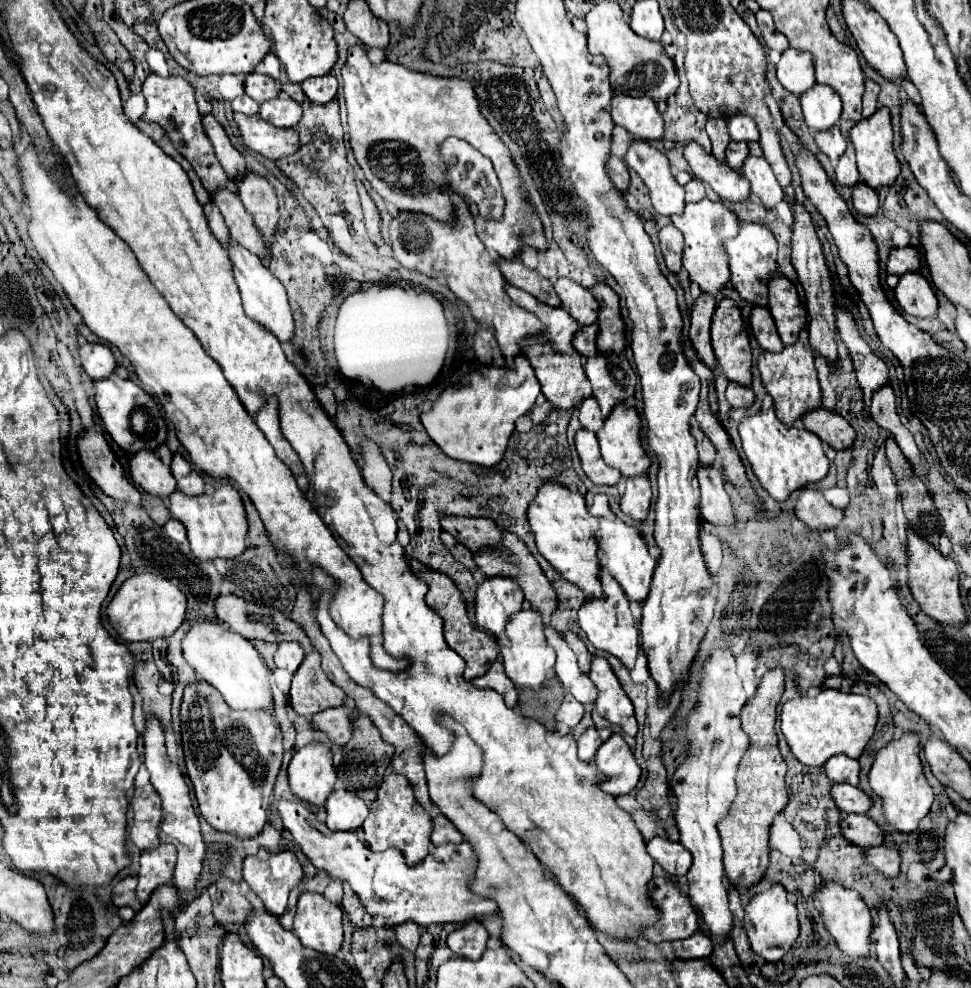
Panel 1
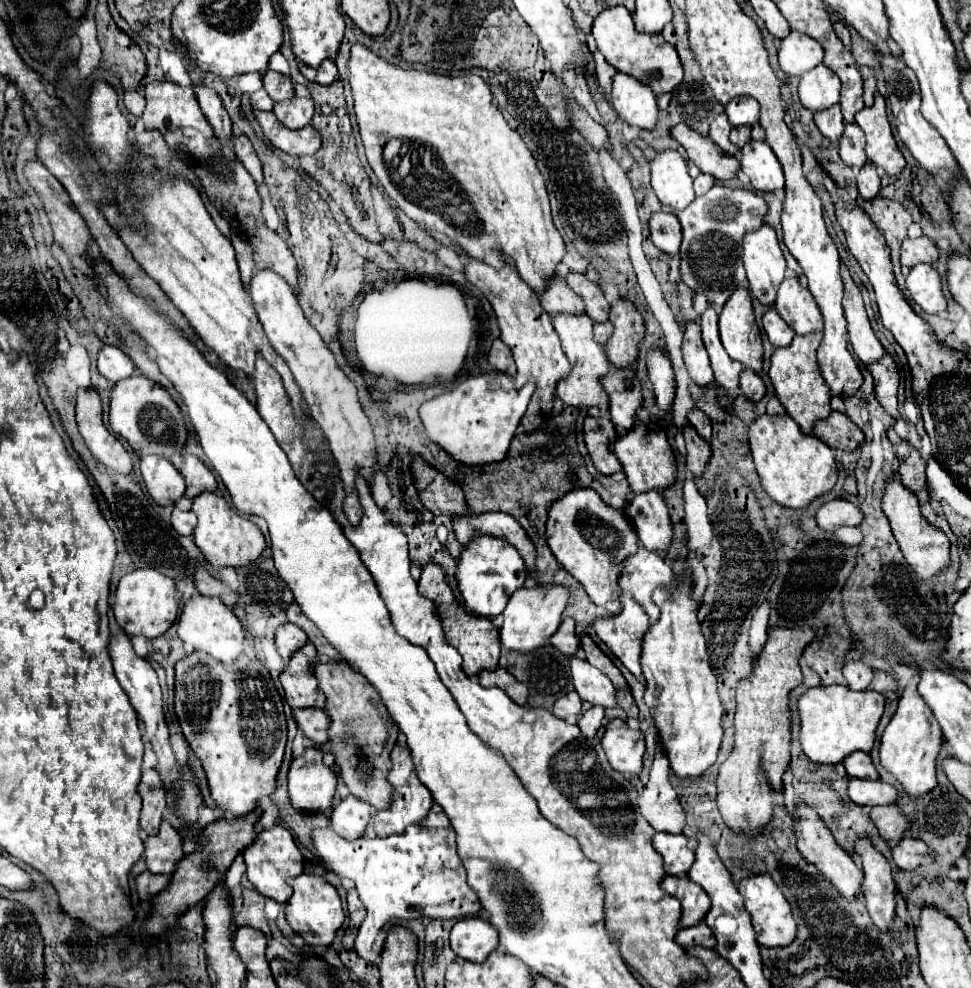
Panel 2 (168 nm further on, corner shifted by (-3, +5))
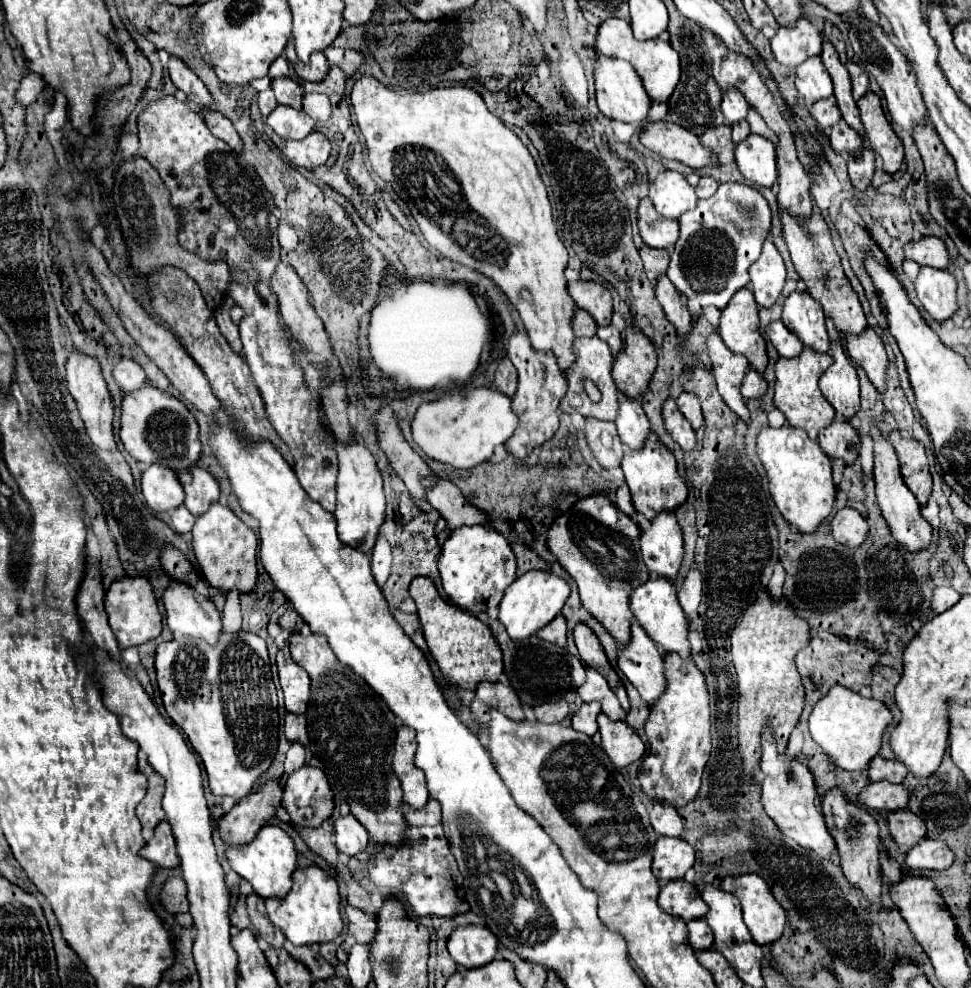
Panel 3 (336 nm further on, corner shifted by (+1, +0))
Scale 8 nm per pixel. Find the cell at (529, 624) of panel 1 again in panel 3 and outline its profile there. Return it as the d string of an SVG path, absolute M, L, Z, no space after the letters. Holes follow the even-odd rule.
M533 570L533 572L519 576L517 582L513 582L505 590L505 596L499 604L499 610L501 610L499 620L505 626L509 638L519 642L519 640L525 640L525 638L537 634L541 628L545 628L561 612L565 600L569 598L569 592L571 592L569 584L563 578L547 574L547 572Z

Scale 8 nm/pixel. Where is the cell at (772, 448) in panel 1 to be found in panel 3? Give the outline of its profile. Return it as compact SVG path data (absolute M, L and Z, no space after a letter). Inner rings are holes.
M761 428L757 436L757 454L767 472L769 492L783 518L799 528L799 532L815 532L823 518L833 510L835 484L831 476L831 460L821 446L801 428Z

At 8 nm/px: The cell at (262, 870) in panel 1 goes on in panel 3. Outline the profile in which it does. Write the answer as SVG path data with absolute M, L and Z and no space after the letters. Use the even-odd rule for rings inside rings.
M263 826L251 844L227 848L227 858L229 858L231 868L243 880L247 880L261 898L265 898L265 900L283 898L289 892L291 876L293 876L295 864L297 864L297 854L295 854L291 836L285 830L281 830L279 826Z

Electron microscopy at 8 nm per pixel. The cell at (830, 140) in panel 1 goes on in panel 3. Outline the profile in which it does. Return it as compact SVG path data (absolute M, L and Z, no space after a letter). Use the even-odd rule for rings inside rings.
M831 96L829 100L819 100L817 104L813 104L809 108L811 116L815 118L817 126L821 130L829 130L833 128L833 124L837 124L841 120L841 114L839 114L839 108L837 108L837 102L835 102L835 96Z

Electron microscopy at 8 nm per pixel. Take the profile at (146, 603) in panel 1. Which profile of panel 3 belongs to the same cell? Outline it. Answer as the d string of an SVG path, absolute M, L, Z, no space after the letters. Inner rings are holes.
M127 576L123 580L113 582L105 594L105 612L109 616L109 626L121 648L141 646L161 634L163 616L159 614L159 604L155 598L155 590L145 576Z

